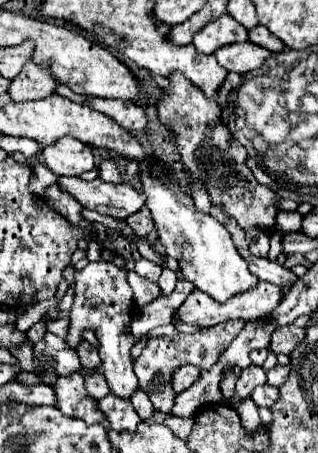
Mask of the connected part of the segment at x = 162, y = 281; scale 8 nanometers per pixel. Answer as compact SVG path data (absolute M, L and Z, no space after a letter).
M163 266L163 272L161 272L161 278L159 278L159 286L163 290L163 294L171 294L173 288L177 284L177 272L171 270L169 266Z

